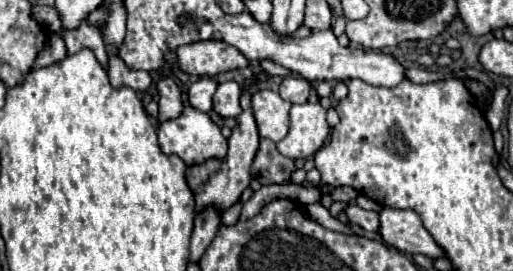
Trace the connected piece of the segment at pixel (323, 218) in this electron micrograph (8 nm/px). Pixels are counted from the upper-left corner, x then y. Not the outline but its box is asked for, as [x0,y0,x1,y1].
[306,203,354,235]

